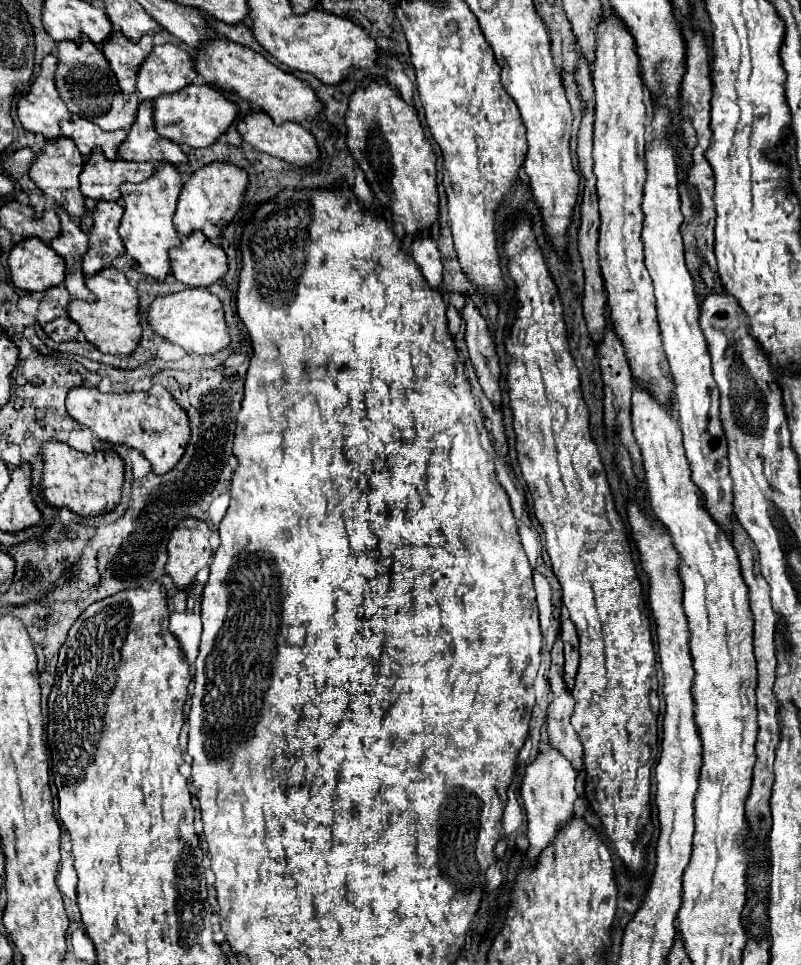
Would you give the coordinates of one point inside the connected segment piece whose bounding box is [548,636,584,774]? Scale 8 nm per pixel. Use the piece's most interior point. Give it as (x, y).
(562, 736)

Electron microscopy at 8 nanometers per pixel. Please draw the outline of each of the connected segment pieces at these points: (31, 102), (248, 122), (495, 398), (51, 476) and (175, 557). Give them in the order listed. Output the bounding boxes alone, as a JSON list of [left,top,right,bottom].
[[18,54,72,140],[238,112,320,166],[464,300,502,410],[42,442,124,516],[166,518,212,590]]

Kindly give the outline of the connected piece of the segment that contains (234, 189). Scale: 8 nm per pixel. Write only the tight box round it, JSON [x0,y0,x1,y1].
[174,162,248,240]

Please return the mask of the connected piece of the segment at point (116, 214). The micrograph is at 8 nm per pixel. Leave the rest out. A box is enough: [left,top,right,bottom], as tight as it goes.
[82,202,124,276]

